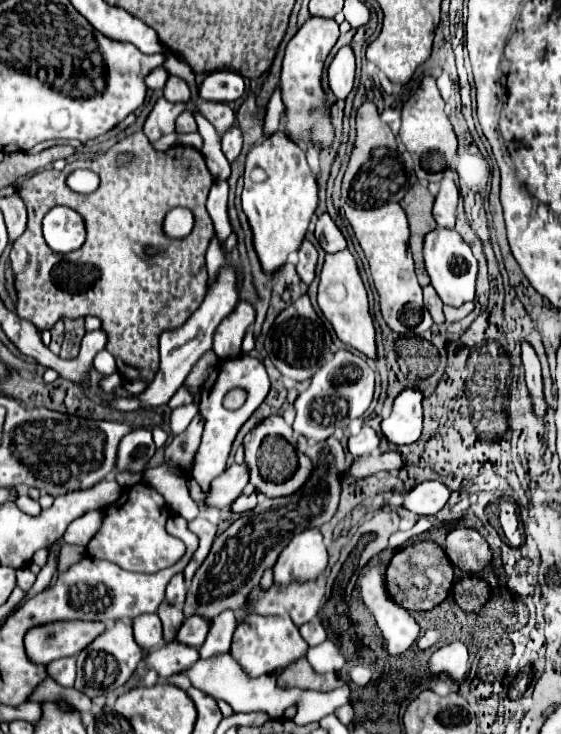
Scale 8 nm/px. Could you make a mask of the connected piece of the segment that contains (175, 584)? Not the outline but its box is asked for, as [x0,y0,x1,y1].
[165,574,185,608]

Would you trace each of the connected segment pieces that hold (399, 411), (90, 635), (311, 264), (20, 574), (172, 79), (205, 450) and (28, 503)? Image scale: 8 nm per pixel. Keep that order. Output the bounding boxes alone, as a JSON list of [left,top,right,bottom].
[[381,388,423,446],[25,620,103,664],[297,240,317,284],[17,568,35,590],[165,74,191,102],[189,354,269,492],[15,494,41,516]]

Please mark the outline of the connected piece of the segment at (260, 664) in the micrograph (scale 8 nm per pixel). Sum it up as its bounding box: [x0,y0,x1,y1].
[233,614,307,676]

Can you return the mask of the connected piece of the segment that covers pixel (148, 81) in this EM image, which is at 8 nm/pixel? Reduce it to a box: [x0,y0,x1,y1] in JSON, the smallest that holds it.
[145,66,167,90]

